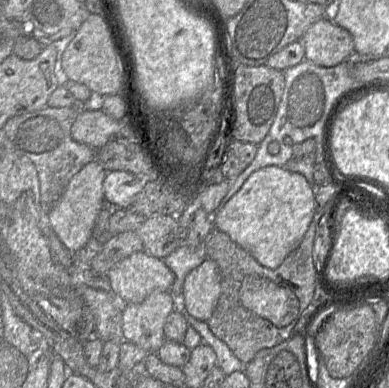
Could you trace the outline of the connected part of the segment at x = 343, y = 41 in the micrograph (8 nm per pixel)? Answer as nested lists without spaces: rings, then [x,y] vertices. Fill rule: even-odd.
[[[328,17],[312,24],[300,41],[304,47],[304,59],[317,66],[332,67],[354,54],[350,33]]]

